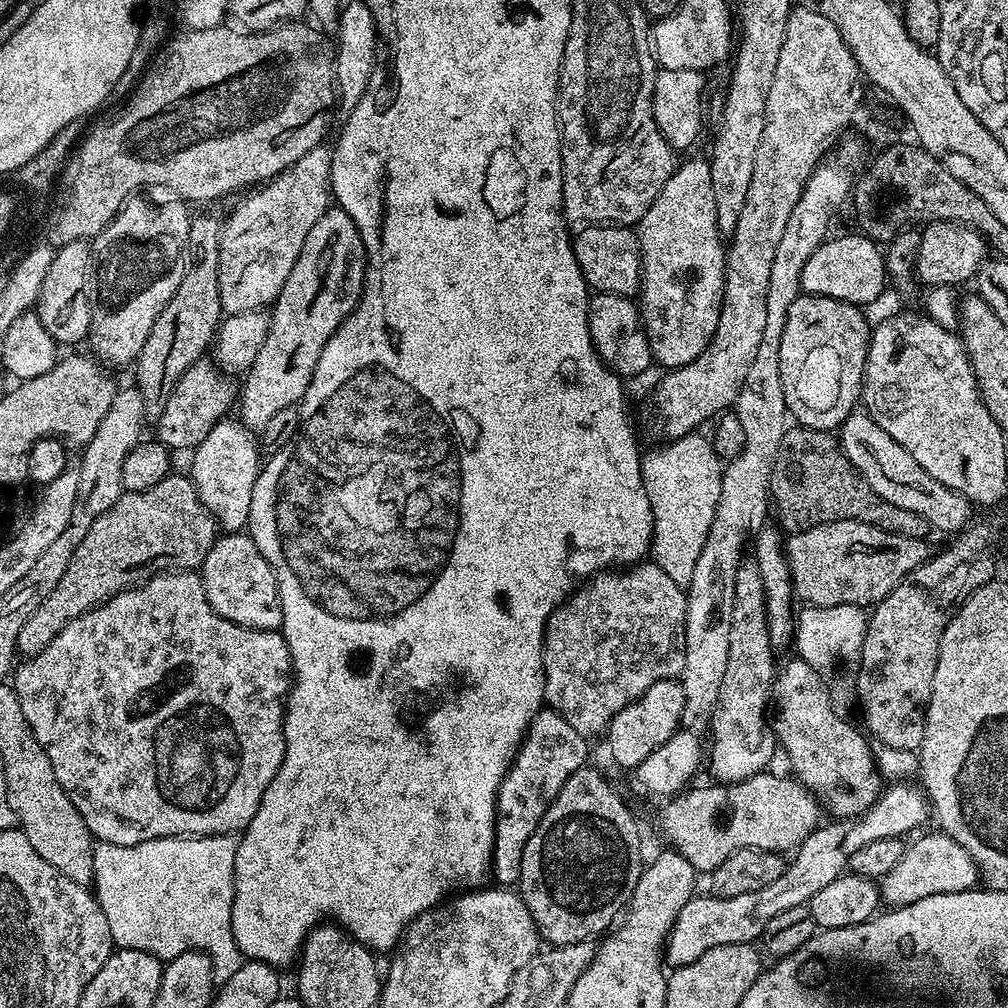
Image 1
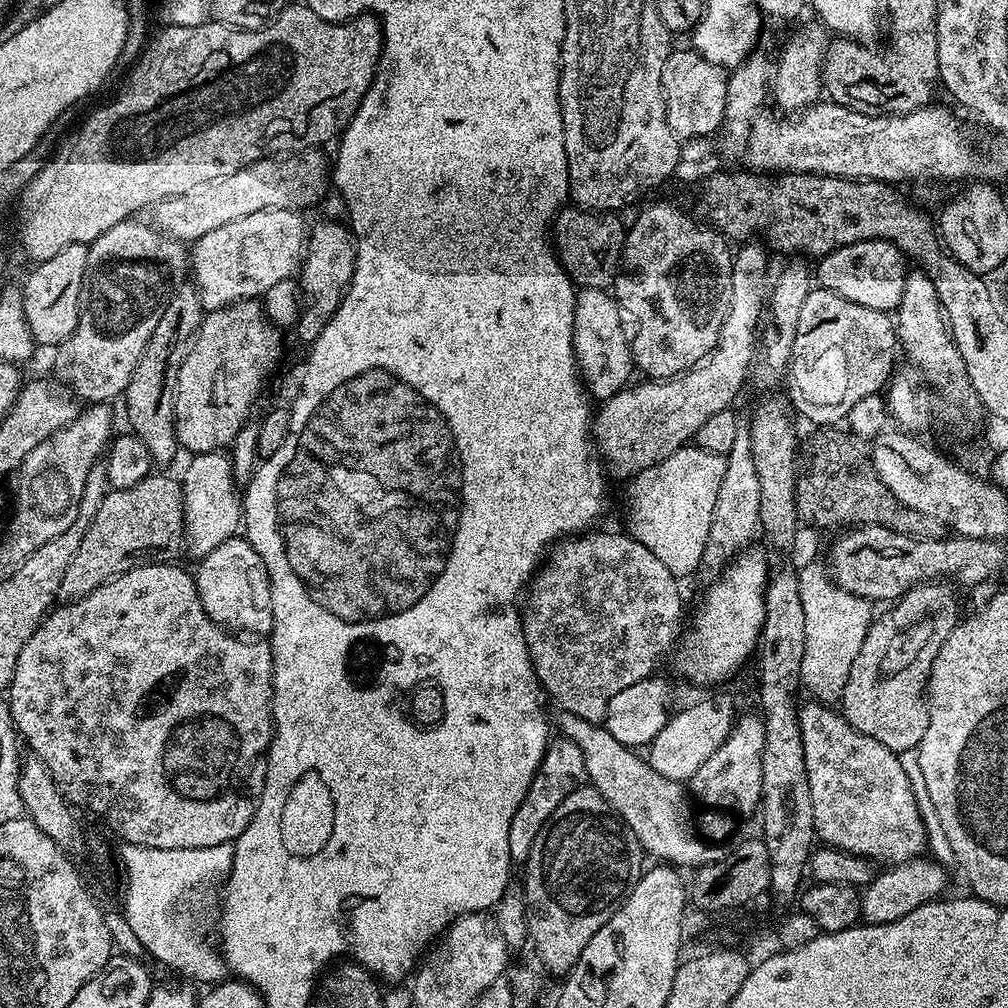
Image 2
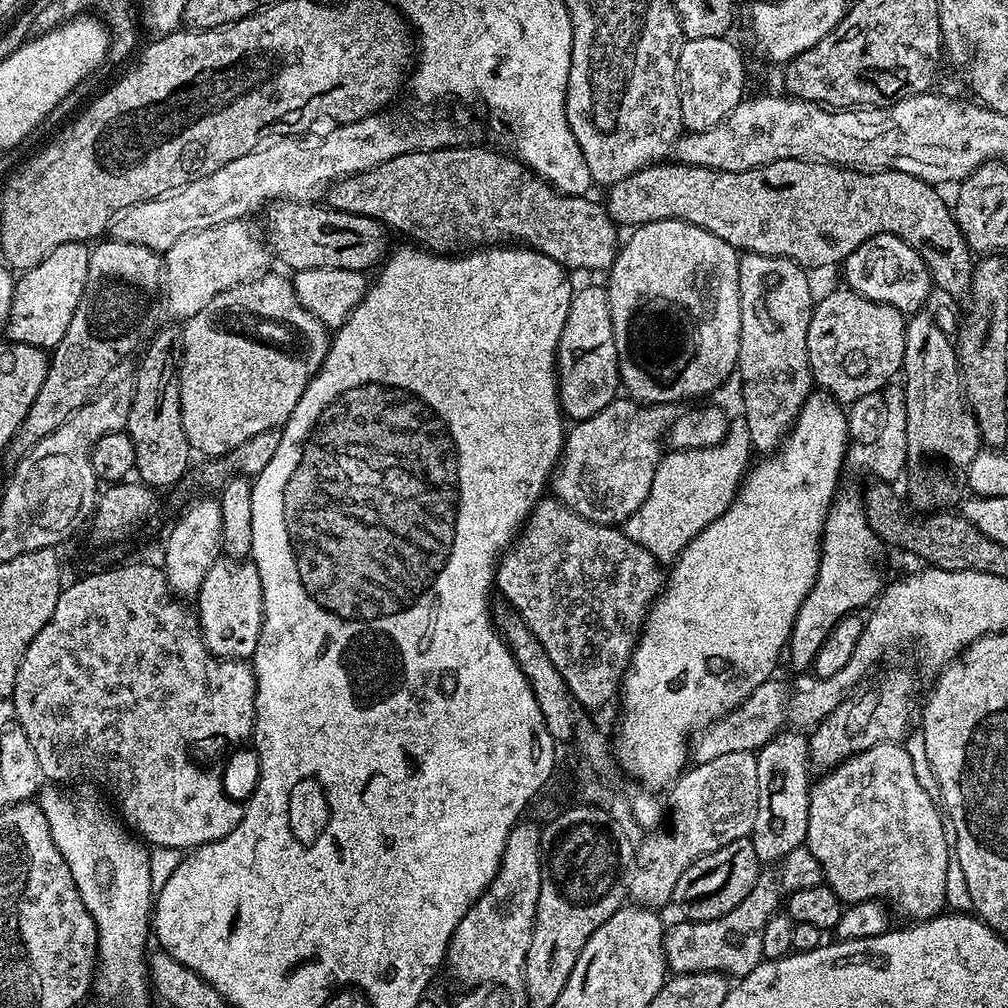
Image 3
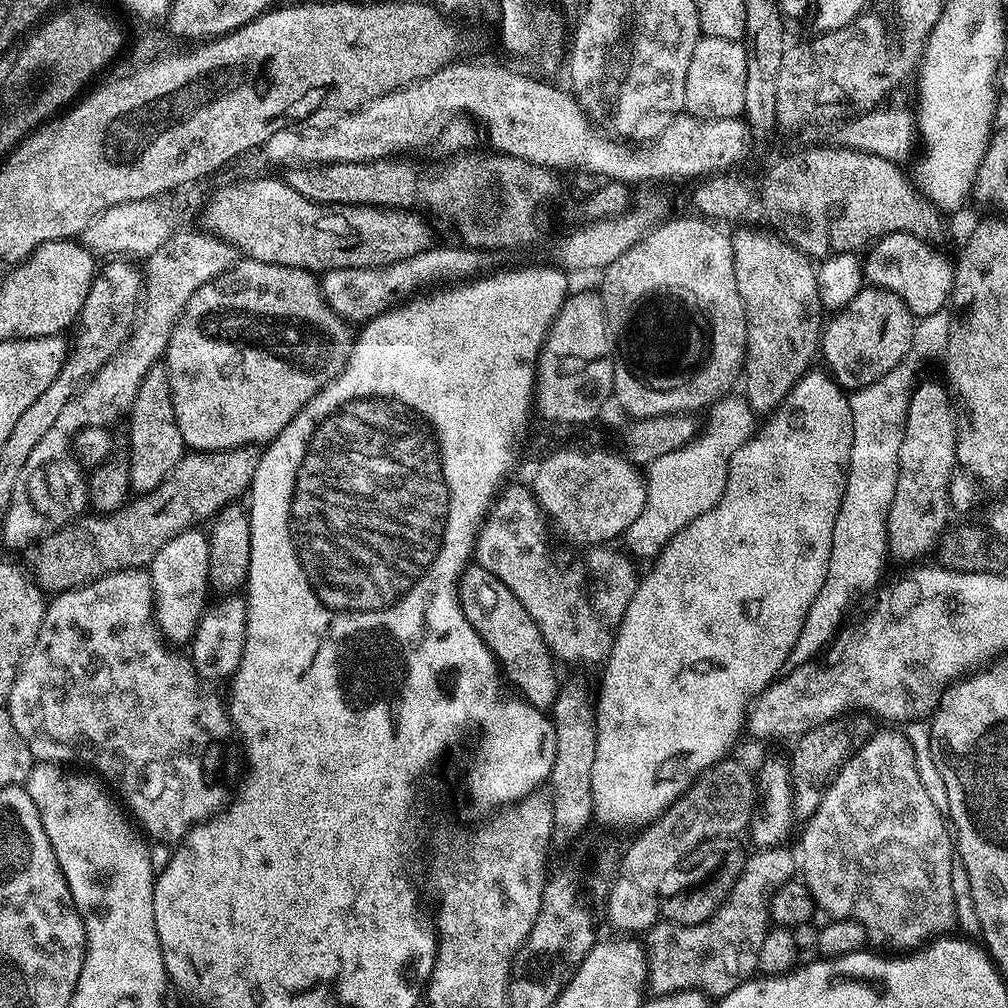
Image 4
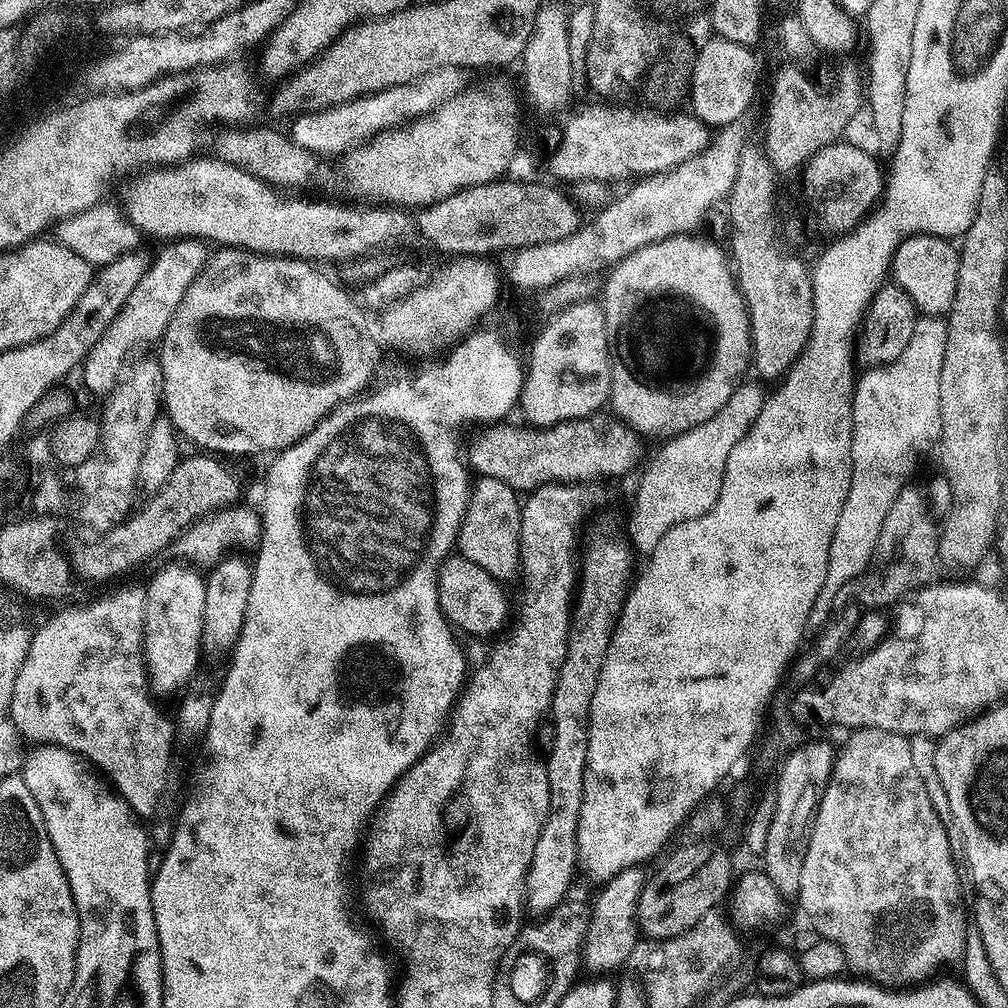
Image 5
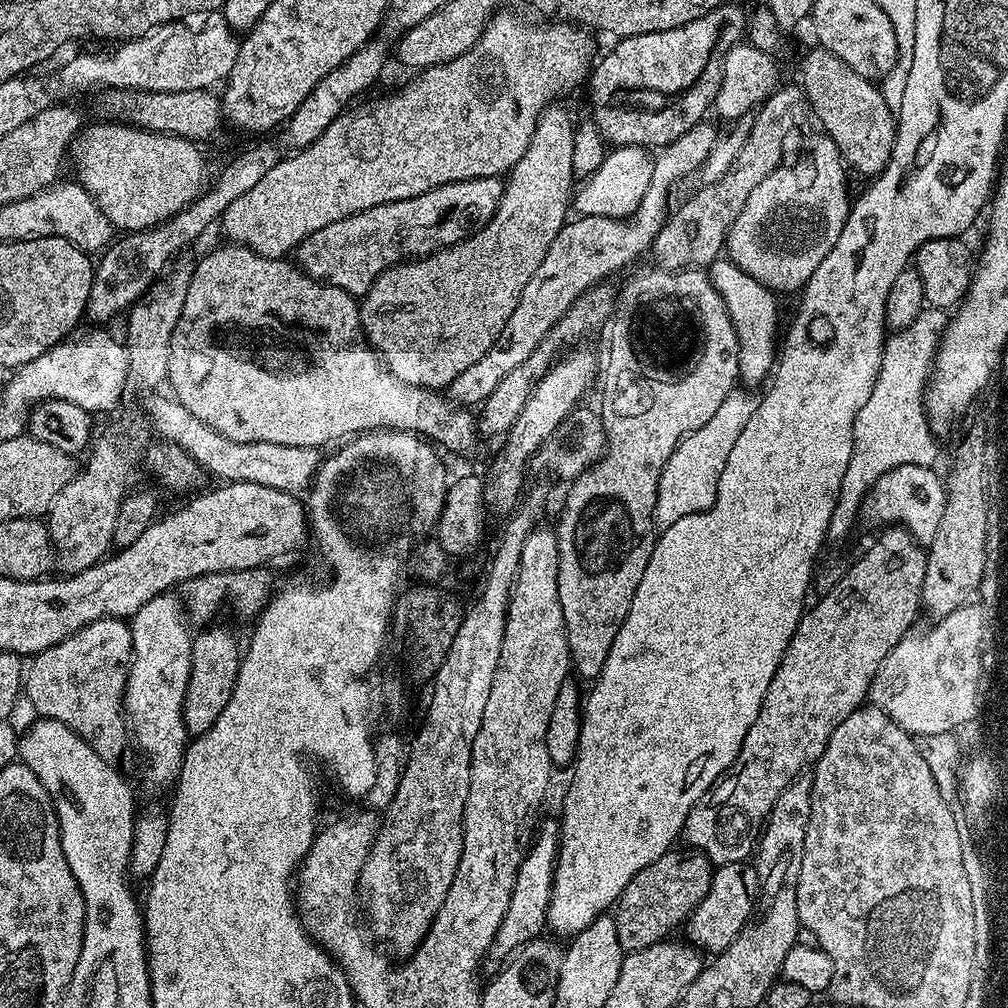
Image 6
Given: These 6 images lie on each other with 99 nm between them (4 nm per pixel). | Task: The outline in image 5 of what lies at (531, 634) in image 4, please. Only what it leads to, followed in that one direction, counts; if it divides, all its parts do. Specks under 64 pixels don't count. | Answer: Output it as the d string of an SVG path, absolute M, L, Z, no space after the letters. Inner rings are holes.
M459 554L449 555L448 559L442 561L436 574L436 589L440 595L440 609L444 611L444 617L453 629L461 628L472 636L488 636L500 627L505 627L510 608L508 612L508 596L504 593L504 588L501 581L480 571L474 566L474 562L470 562L470 558Z

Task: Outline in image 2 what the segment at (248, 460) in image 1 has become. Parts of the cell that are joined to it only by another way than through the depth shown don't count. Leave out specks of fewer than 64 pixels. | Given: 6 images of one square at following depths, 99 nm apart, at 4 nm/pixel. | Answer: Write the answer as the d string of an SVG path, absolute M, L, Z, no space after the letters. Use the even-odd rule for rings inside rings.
M223 451L202 452L191 457L182 475L184 489L184 542L193 558L210 554L214 546L237 535L242 528L242 496L232 477L231 459Z

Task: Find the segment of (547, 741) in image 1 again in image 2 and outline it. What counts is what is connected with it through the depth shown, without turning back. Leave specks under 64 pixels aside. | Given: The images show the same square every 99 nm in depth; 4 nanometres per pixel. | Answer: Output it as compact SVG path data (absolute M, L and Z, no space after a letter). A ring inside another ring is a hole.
M557 735L549 739L548 749L526 790L514 818L510 822L510 858L513 862L523 862L530 854L530 846L534 846L534 838L538 838L538 830L546 826L550 814L566 802L566 798L574 790L585 787L588 775L586 761L582 758L582 750L570 742L570 738Z

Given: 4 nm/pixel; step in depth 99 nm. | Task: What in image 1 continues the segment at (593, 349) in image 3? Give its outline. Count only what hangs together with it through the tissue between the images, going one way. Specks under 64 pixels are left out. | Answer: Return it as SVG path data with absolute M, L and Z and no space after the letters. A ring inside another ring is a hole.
M596 292L588 302L588 325L594 350L603 364L621 377L636 376L653 367L652 351L640 322L640 310L635 299L618 294Z

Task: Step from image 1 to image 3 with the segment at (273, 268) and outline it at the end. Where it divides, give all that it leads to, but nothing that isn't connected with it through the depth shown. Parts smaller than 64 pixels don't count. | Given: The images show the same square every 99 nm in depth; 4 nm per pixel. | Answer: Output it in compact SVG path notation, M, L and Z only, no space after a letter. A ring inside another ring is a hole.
M247 219L231 220L210 226L210 230L191 232L178 238L178 242L163 253L162 300L164 296L169 314L177 316L177 321L183 322L198 314L210 298L245 284L247 280L256 280L269 271L270 249L261 233L256 233L248 223Z

